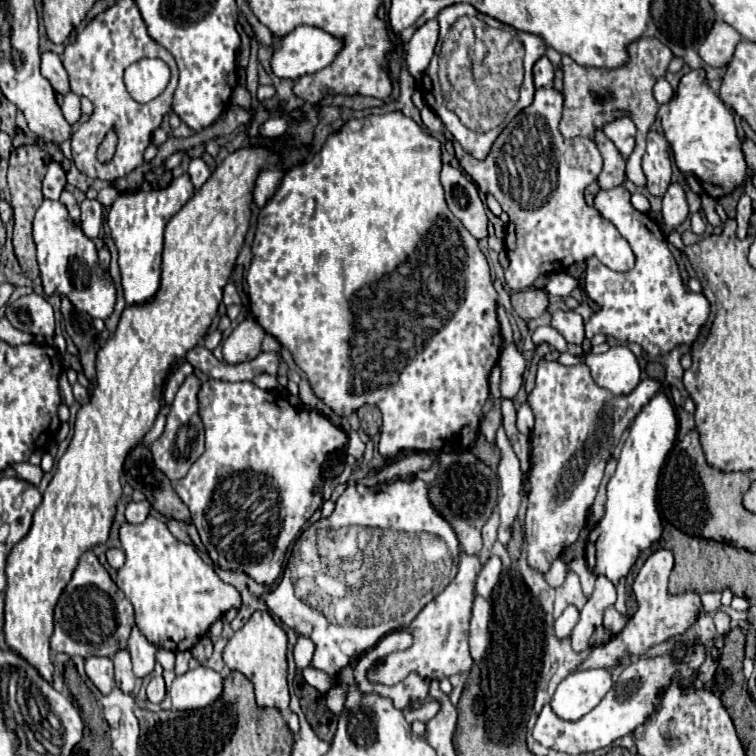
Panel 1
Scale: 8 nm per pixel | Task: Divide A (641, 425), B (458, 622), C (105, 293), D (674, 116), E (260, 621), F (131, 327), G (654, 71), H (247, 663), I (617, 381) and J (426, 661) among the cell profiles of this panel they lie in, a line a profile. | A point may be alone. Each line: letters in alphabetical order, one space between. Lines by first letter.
A
B J
C
D
E H
F
G
I

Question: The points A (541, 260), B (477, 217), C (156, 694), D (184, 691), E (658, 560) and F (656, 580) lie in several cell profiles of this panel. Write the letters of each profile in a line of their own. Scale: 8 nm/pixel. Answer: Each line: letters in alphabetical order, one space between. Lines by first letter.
A
B
C
D
E F

